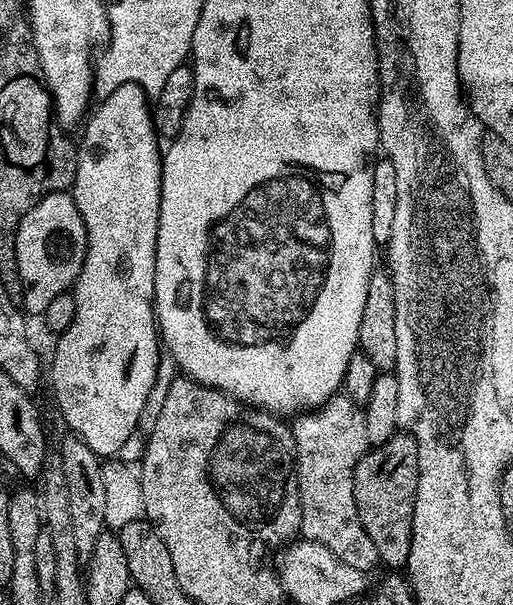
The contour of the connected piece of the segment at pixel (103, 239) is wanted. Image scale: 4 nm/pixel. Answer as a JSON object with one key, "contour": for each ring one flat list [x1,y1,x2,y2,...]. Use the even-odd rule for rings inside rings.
{"contour":[[123,83,109,95,99,100,100,108,93,110,87,116,84,127,84,140,79,140,76,148,76,172,70,188,72,200,78,205,78,213,84,222,88,234,88,248,84,254,84,264,80,275,71,288,70,294,74,303,73,320,69,327,59,333,56,348,52,351,52,391,56,394,56,403,60,406,60,415,64,418,67,430,77,435,94,453,101,457,119,456,122,445,126,445,126,437,137,434,140,414,148,403,148,394,156,383,156,370,160,367,160,351,162,355,162,340,158,334,158,324,154,310,156,297,156,238,158,237,158,221,160,220,160,168,162,166,162,147,159,147,156,134,156,124,153,112,150,110,149,96,137,83]]}

